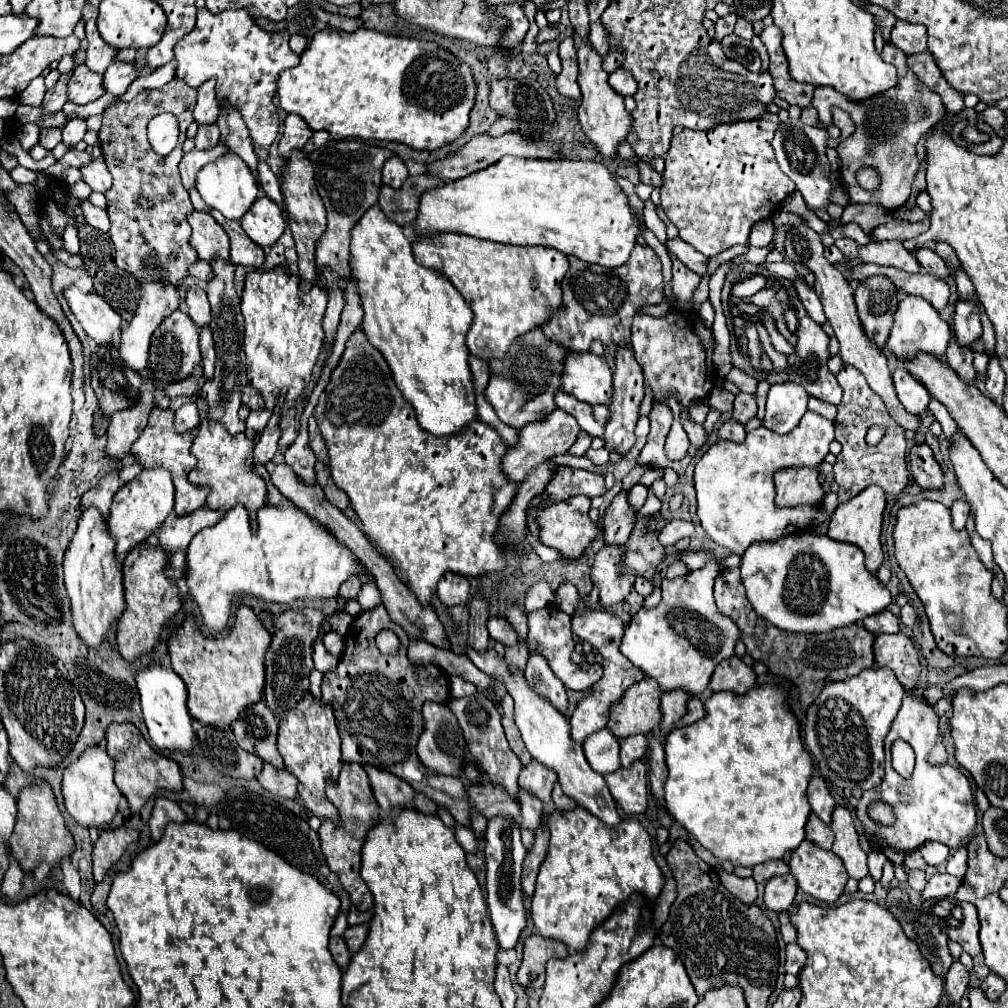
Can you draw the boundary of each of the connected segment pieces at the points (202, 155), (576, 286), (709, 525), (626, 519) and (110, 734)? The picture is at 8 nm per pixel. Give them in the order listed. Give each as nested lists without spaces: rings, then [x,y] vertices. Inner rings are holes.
[[[218,143],[218,147],[212,147],[212,149],[206,149],[206,151],[200,151],[200,149],[192,149],[190,153],[184,153],[182,161],[180,161],[180,175],[182,175],[182,183],[186,189],[194,187],[194,179],[196,179],[196,173],[202,165],[210,163],[212,159],[218,159],[224,151],[228,151],[228,147],[224,143]]]
[[[636,245],[630,259],[616,269],[582,263],[570,257],[570,269],[566,279],[562,279],[562,307],[542,325],[542,331],[548,339],[566,347],[566,351],[572,349],[578,353],[586,353],[590,343],[598,339],[614,357],[618,345],[630,341],[630,325],[636,311],[644,305],[658,305],[662,299],[662,265],[648,245]]]
[[[806,411],[800,423],[786,435],[778,435],[766,427],[758,427],[746,435],[744,443],[732,443],[732,441],[718,441],[714,443],[702,459],[696,463],[694,471],[694,483],[698,493],[698,517],[702,529],[716,541],[718,545],[730,549],[736,555],[742,555],[750,543],[760,541],[778,541],[780,537],[802,533],[810,527],[816,527],[824,523],[829,517],[822,506],[797,506],[778,507],[775,503],[776,491],[772,485],[772,475],[780,467],[792,467],[792,465],[820,465],[824,461],[824,455],[828,453],[828,445],[834,441],[834,423],[824,419],[822,415],[814,411]]]
[[[620,491],[604,513],[604,541],[606,545],[624,545],[632,533],[634,511],[626,501],[626,491]]]
[[[112,723],[106,729],[106,749],[110,757],[114,757],[116,761],[114,781],[122,791],[122,795],[128,799],[128,805],[132,811],[140,811],[140,807],[148,801],[148,797],[154,795],[158,789],[172,789],[172,791],[182,789],[182,775],[180,775],[178,763],[174,759],[162,757],[160,753],[156,753],[146,743],[138,727],[134,727],[132,723]]]

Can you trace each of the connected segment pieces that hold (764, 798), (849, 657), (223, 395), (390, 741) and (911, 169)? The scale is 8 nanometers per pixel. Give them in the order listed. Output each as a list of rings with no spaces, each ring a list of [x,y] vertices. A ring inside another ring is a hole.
[[[766,683],[746,695],[720,691],[704,703],[704,719],[668,735],[664,747],[670,771],[664,785],[666,809],[720,861],[754,867],[768,859],[782,859],[804,841],[804,825],[810,817],[806,789],[814,771],[812,757],[800,739],[800,723],[786,703],[786,689]]]
[[[738,567],[724,569],[718,575],[716,585],[714,585],[714,599],[716,599],[718,611],[722,615],[730,617],[738,625],[740,639],[746,645],[746,653],[752,659],[762,661],[770,673],[784,677],[796,685],[798,693],[800,693],[802,709],[808,709],[810,703],[814,703],[816,695],[822,691],[822,687],[826,683],[850,679],[850,677],[858,675],[862,669],[874,665],[874,653],[872,653],[874,635],[860,625],[834,629],[830,633],[796,635],[796,633],[788,633],[788,631],[774,627],[772,623],[768,623],[754,611],[748,613],[748,599],[746,599],[746,591],[742,589]]]
[[[212,259],[210,261],[214,279],[208,281],[206,293],[208,303],[212,307],[212,321],[210,329],[214,333],[216,343],[216,373],[212,381],[206,381],[200,389],[200,397],[208,403],[208,417],[222,423],[230,435],[236,435],[246,429],[246,425],[238,419],[240,397],[246,387],[246,355],[242,351],[242,331],[244,331],[244,317],[240,313],[240,297],[234,289],[234,265],[226,259]]]
[[[384,607],[364,611],[352,621],[336,671],[324,673],[322,679],[322,701],[334,707],[342,739],[342,759],[348,763],[374,765],[398,775],[410,783],[414,791],[420,791],[438,805],[444,805],[458,825],[470,827],[470,805],[464,781],[460,777],[440,777],[426,769],[416,755],[416,743],[422,733],[422,703],[428,699],[444,703],[450,693],[448,679],[442,669],[432,663],[414,669],[406,657],[406,647],[406,631],[390,619]],[[384,629],[394,631],[400,639],[400,651],[396,655],[382,655],[376,647],[374,637]]]
[[[886,41],[884,49],[882,49],[882,59],[886,63],[892,63],[898,69],[898,77],[902,75],[904,79],[898,79],[898,85],[894,89],[888,89],[868,101],[862,103],[850,103],[844,95],[840,95],[838,91],[834,91],[832,87],[816,87],[814,89],[814,97],[812,97],[812,107],[818,111],[818,119],[824,123],[832,123],[832,107],[840,107],[846,113],[850,113],[856,131],[846,137],[844,141],[840,141],[840,145],[836,147],[842,167],[840,167],[840,175],[842,175],[842,185],[850,197],[850,203],[874,203],[874,205],[906,205],[908,197],[910,197],[910,189],[912,189],[912,181],[914,175],[918,171],[918,157],[916,157],[916,143],[920,141],[920,137],[934,125],[938,123],[944,115],[946,109],[942,105],[942,99],[936,91],[930,91],[930,87],[926,87],[924,83],[920,83],[912,71],[904,69],[900,71],[904,65],[900,65],[898,57],[906,57],[900,49],[896,49],[894,45],[890,45],[890,41]],[[922,109],[928,111],[928,117],[922,117]],[[860,167],[874,167],[878,171],[880,183],[878,189],[874,191],[864,191],[858,181],[856,181],[856,171]]]

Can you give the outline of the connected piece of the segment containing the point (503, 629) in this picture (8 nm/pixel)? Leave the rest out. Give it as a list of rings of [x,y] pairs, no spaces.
[[[490,617],[488,619],[488,633],[494,641],[502,645],[514,645],[516,643],[516,633],[512,631],[510,623],[504,617]]]

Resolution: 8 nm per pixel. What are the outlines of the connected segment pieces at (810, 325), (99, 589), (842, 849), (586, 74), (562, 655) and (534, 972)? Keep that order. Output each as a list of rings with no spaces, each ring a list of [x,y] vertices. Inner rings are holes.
[[[786,283],[786,289],[788,289],[788,293],[790,293],[792,307],[794,307],[796,313],[798,313],[798,359],[806,365],[806,375],[798,375],[794,369],[786,369],[786,371],[782,371],[782,373],[778,373],[778,371],[774,371],[774,373],[756,371],[756,369],[750,367],[750,363],[742,363],[742,355],[732,355],[732,367],[738,367],[738,369],[746,371],[748,375],[752,375],[752,377],[758,379],[758,381],[766,379],[770,385],[774,385],[774,383],[784,383],[784,381],[794,381],[794,383],[802,385],[802,387],[808,391],[808,395],[812,395],[812,397],[816,397],[816,399],[820,399],[820,401],[838,405],[838,403],[842,401],[842,389],[840,389],[836,377],[828,371],[828,365],[826,365],[828,359],[830,359],[830,355],[828,355],[828,341],[830,341],[830,339],[828,339],[828,335],[824,333],[824,329],[822,329],[820,325],[816,325],[816,323],[808,317],[804,305],[800,303],[800,299],[798,299],[798,295],[796,295],[796,291],[794,291],[794,287]]]
[[[86,507],[78,517],[76,531],[70,537],[64,553],[64,581],[72,601],[72,621],[80,639],[98,647],[106,641],[110,631],[110,619],[118,619],[124,613],[124,585],[122,585],[122,563],[116,557],[116,543],[108,533],[106,517],[96,507]]]
[[[836,807],[832,815],[832,831],[836,835],[832,851],[844,861],[848,877],[860,881],[868,875],[866,853],[858,845],[858,833],[854,827],[854,819],[846,807]]]
[[[576,33],[572,35],[576,41],[578,49],[578,65],[580,65],[580,75],[578,75],[578,85],[582,91],[582,101],[578,107],[578,119],[580,125],[586,133],[586,137],[598,147],[602,157],[614,157],[618,143],[626,139],[630,131],[630,113],[624,107],[624,97],[618,95],[610,85],[608,85],[608,73],[602,69],[602,57],[594,51],[592,45],[588,45],[584,39],[580,39]]]
[[[544,607],[544,609],[532,611],[528,615],[528,629],[530,629],[530,651],[536,649],[546,657],[554,675],[564,683],[566,689],[586,691],[602,677],[603,668],[600,664],[594,663],[589,667],[589,670],[584,670],[570,659],[576,643],[574,643],[572,631],[570,631],[570,617],[566,613],[558,611],[556,607]]]
[[[530,935],[524,941],[524,959],[518,969],[518,983],[524,987],[540,989],[544,985],[546,961],[552,957],[566,957],[568,947],[562,941],[546,939],[542,935]]]

